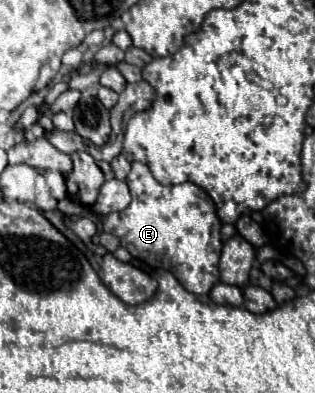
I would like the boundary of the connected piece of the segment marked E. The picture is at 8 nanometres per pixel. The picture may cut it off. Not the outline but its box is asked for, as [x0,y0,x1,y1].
[102,163,222,293]

